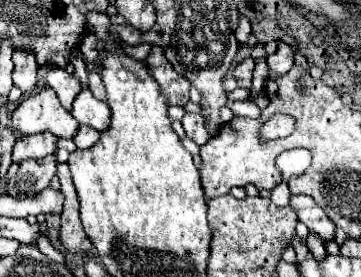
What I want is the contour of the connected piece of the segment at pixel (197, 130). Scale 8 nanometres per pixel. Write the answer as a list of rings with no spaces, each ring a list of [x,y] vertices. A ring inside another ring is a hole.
[[[186,113],[181,123],[186,136],[196,141],[196,145],[204,145],[210,139],[206,125],[204,125],[204,117],[200,113]]]

